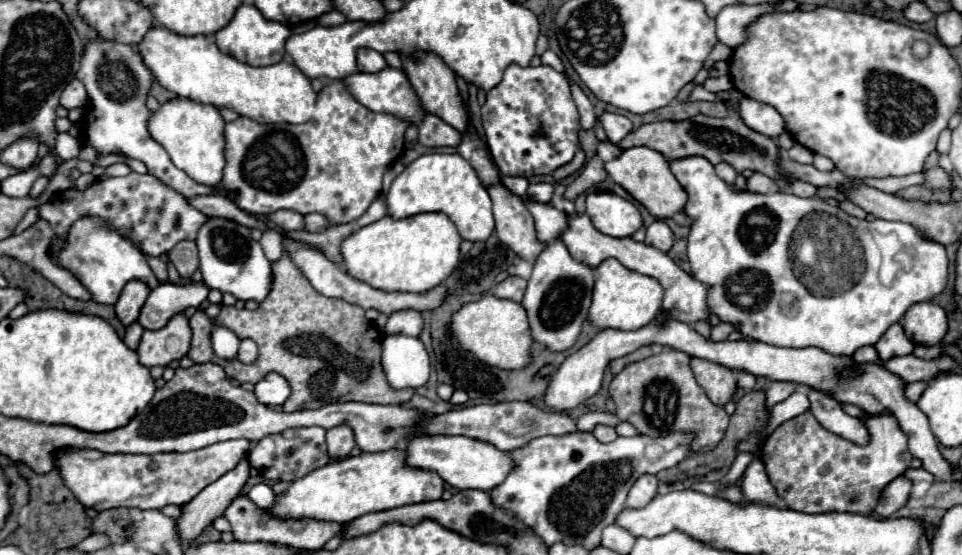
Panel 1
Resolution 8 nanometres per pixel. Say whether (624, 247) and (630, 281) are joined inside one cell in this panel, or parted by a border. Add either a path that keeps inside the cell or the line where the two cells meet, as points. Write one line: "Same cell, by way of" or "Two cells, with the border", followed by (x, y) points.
Two cells, with the border (594, 269), (603, 260), (615, 258), (615, 260), (621, 262), (629, 270), (652, 276), (661, 284), (664, 290), (662, 311)

